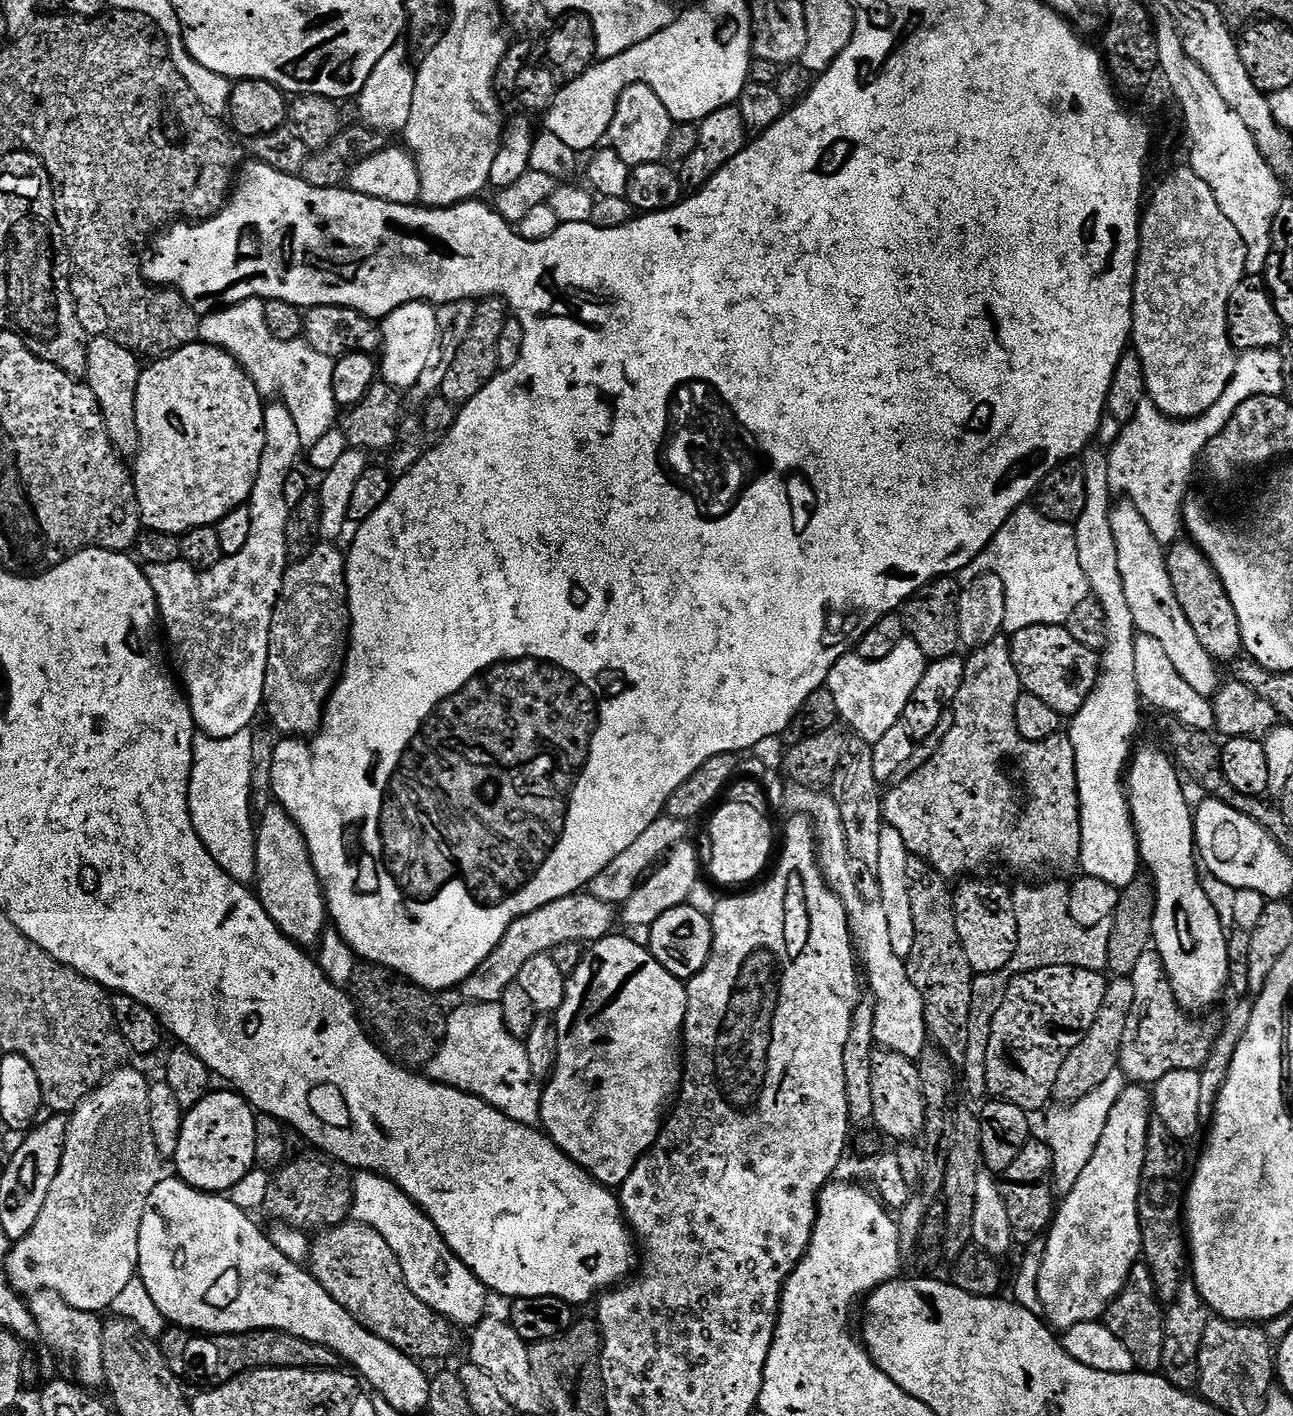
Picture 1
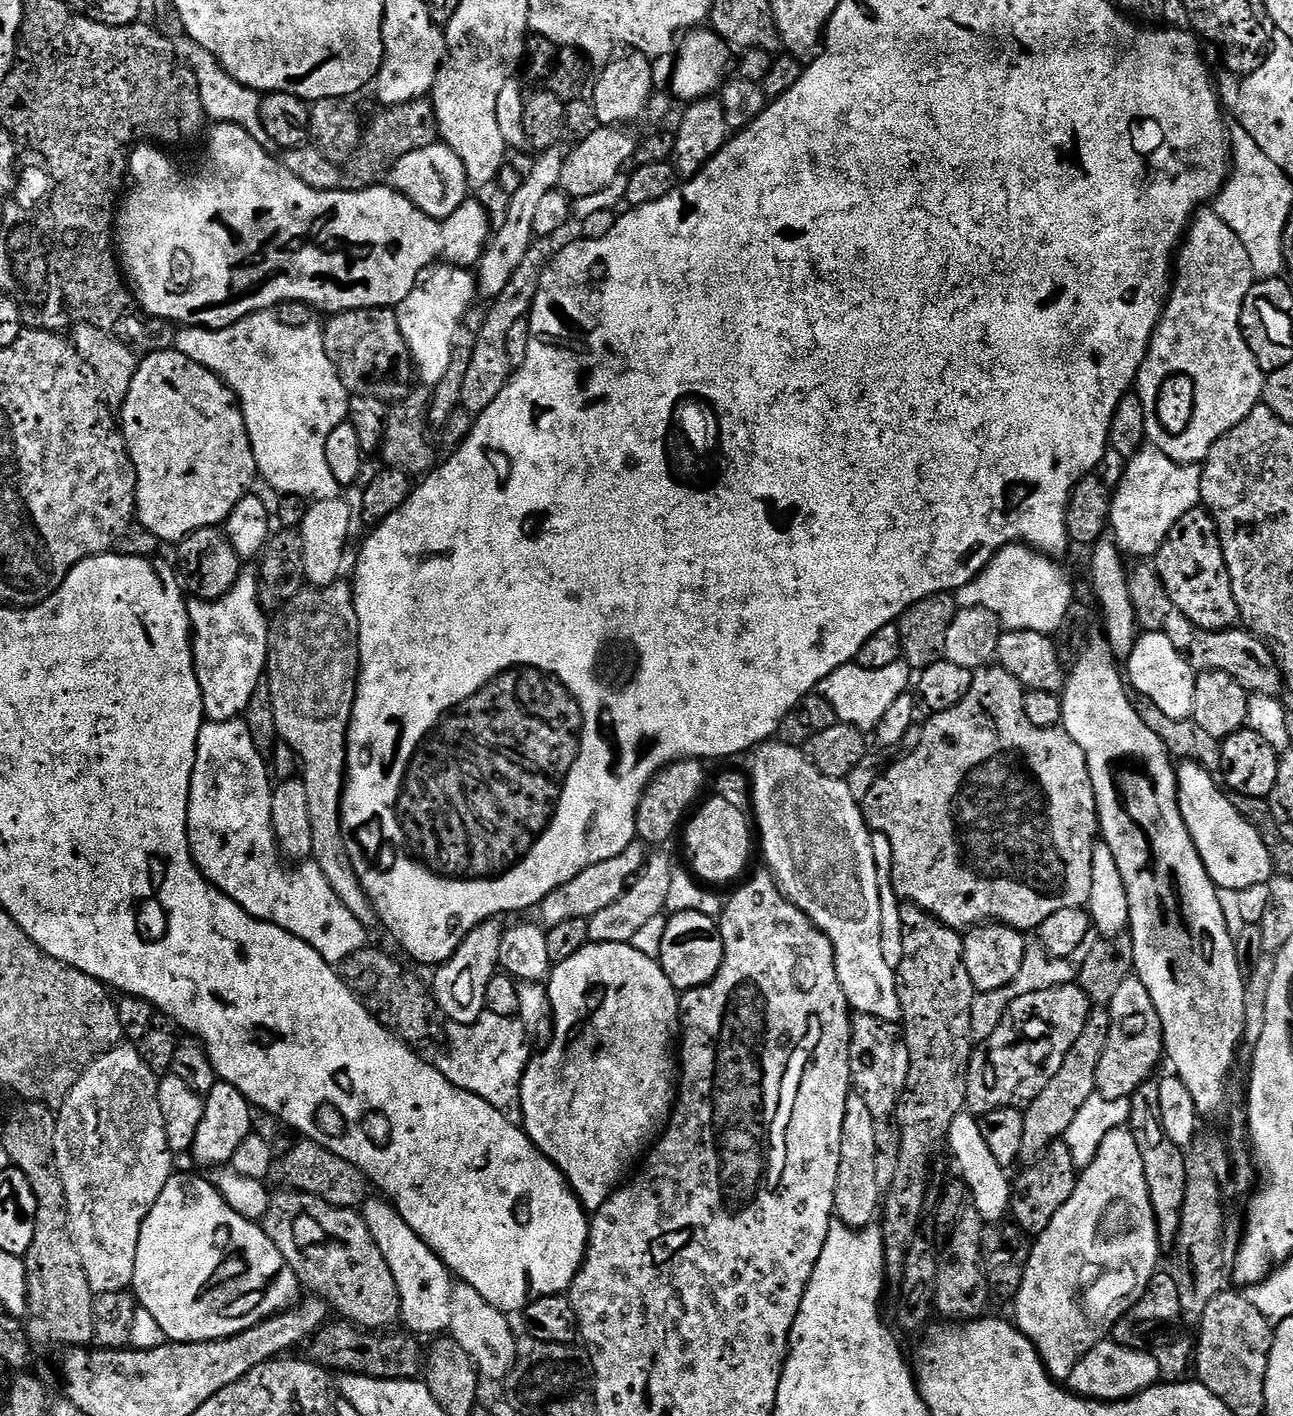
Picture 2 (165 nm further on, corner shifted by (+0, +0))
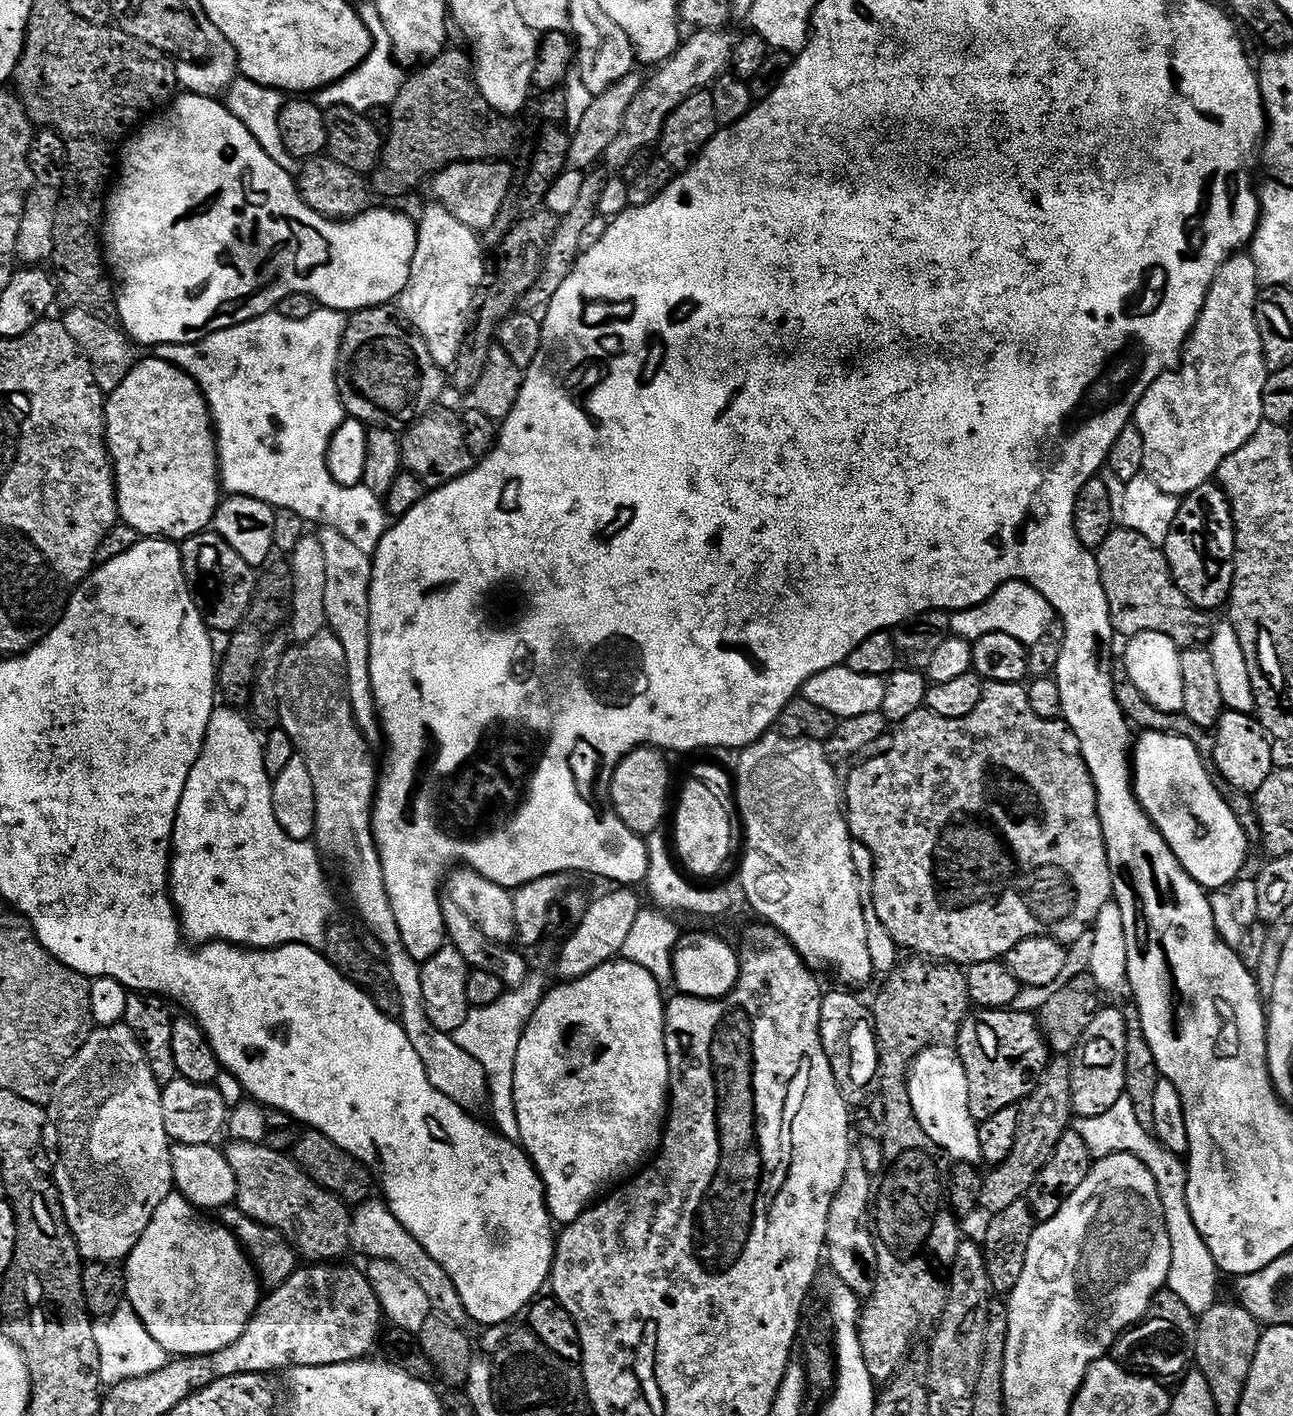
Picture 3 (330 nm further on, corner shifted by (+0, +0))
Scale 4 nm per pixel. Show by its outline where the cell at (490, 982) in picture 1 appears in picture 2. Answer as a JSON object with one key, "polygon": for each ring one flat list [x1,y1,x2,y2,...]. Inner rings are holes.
{"polygon":[[499,919,484,920,466,934,466,938,458,946,458,950,450,959,435,969,436,977,430,980,430,991,434,1004,449,1017,454,1024,473,1024,486,1009,486,986,490,986,490,978,497,975,500,962,500,939,506,931,505,925,500,925]]}

